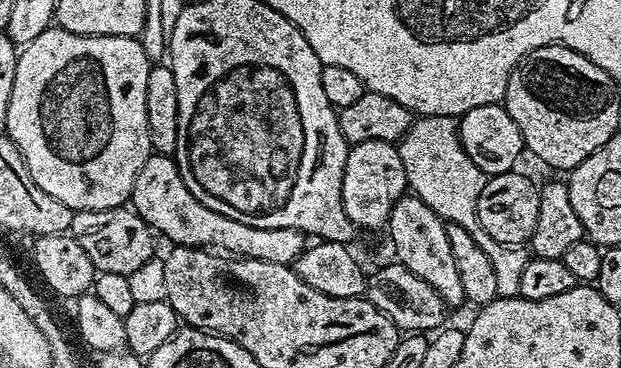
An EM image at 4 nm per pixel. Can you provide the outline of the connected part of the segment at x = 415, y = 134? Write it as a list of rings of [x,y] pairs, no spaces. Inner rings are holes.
[[[419,116],[412,119],[411,129],[406,132],[397,144],[401,154],[401,162],[405,166],[405,178],[410,191],[423,200],[429,201],[431,208],[444,218],[457,218],[458,223],[468,226],[476,223],[477,198],[481,198],[481,190],[485,190],[488,176],[484,174],[465,154],[465,146],[461,146],[459,137],[459,120],[454,116]]]

